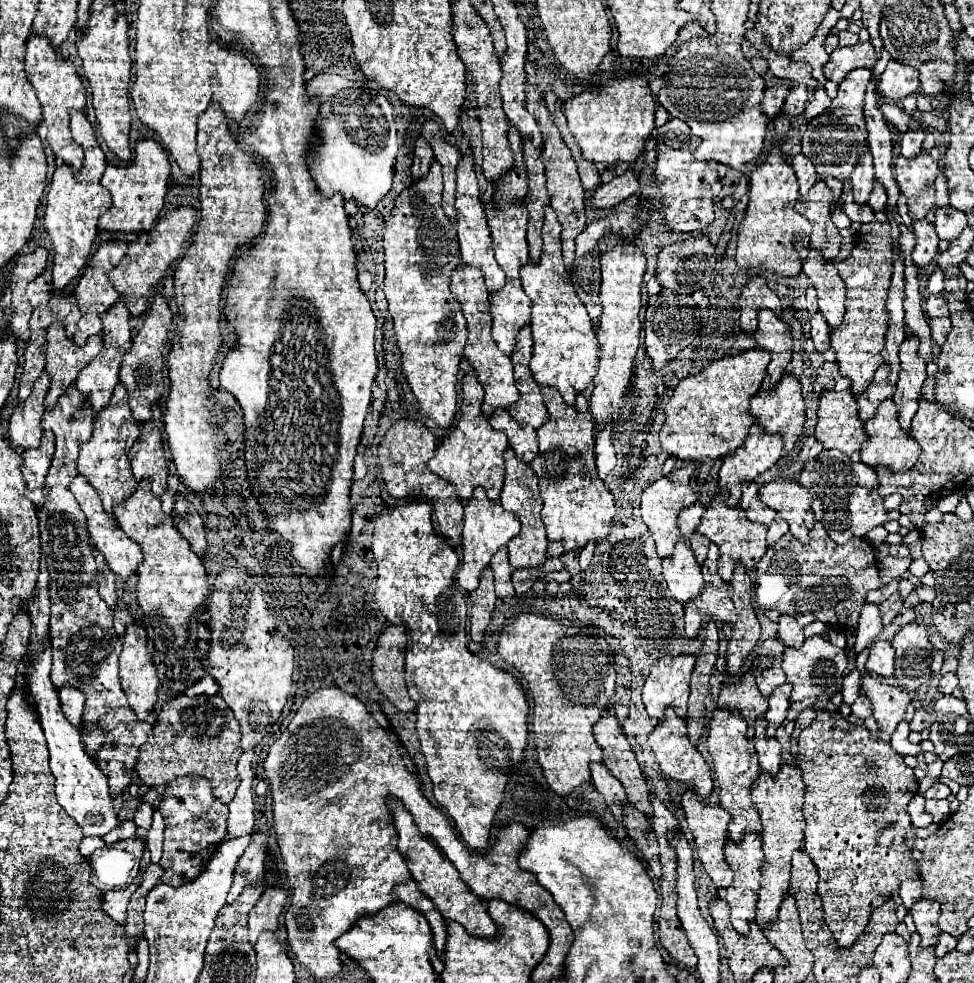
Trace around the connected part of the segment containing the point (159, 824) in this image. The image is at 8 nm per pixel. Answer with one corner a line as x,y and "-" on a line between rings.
154,811
154,821
152,821
152,825
148,829
148,837
146,837
152,863
160,861
160,855
162,855
162,833
164,833
164,817
160,815
160,811

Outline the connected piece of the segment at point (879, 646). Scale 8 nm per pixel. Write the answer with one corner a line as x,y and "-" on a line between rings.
876,641
870,647
866,671
876,673
880,677
894,675
894,647
890,645
890,641

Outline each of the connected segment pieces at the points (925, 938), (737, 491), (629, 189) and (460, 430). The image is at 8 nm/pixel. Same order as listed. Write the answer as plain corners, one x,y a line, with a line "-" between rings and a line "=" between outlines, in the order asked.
918,899
912,907
910,907
910,915
916,923
916,929
922,937
922,947
930,947
938,943
938,917
940,917
940,905
938,901
926,901
926,899
=
758,423
750,427
750,433
742,447
738,447
730,457
724,457
720,469
720,489
730,489
728,505
738,505
742,495
742,483
754,481
762,471
770,469
782,455
782,437
776,433
766,433
=
626,171
620,177
614,177
610,183
606,185
598,185
592,195
588,205
594,209
610,209
620,205
624,199
628,199
630,195
634,195
640,189
638,177
634,171
=
474,371
466,373
462,379
462,405
460,419
454,425
452,433
448,433
438,445
434,457
428,461
428,469
446,481
454,483
456,493
462,501
472,497
476,487
484,487
488,497
496,501
500,497
500,489
504,485
504,451
508,447
506,433
500,433
490,427
488,419
482,415
480,407
484,401
484,387
478,381

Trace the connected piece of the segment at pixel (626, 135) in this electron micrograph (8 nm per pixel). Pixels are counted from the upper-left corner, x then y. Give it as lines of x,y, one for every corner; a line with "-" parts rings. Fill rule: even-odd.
640,77
608,79
600,89
582,91
566,99
568,127
580,143
584,159
604,165
634,163
638,159
646,137
654,129
654,111
656,97
648,89
648,81

